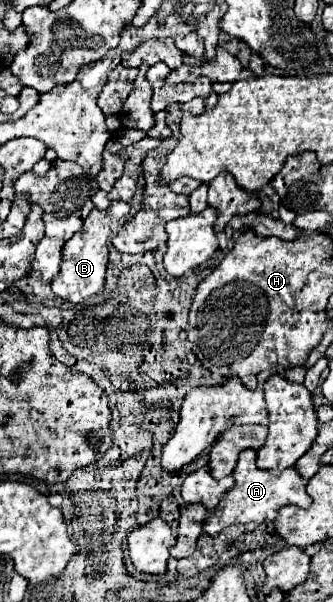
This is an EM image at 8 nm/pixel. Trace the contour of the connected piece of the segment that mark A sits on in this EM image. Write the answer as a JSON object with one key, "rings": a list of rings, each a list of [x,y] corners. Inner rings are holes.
{"rings":[[[255,449],[241,451],[237,467],[233,471],[235,485],[233,485],[233,489],[229,489],[223,495],[217,509],[213,513],[207,513],[205,523],[203,523],[205,533],[217,535],[219,531],[223,531],[225,527],[229,527],[233,523],[245,523],[245,525],[255,523],[257,525],[257,523],[265,521],[265,517],[271,509],[281,509],[285,505],[297,505],[297,507],[303,507],[303,509],[307,509],[311,505],[311,497],[305,491],[307,481],[299,475],[299,471],[295,471],[295,467],[291,467],[291,469],[279,473],[279,475],[271,475],[271,471],[259,471],[255,459],[257,459]]]}

